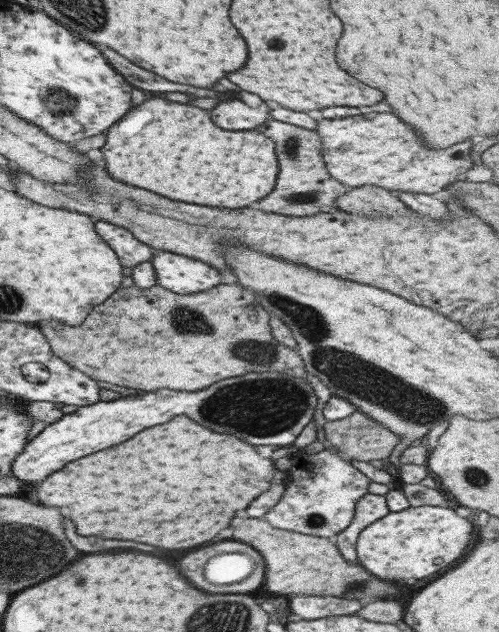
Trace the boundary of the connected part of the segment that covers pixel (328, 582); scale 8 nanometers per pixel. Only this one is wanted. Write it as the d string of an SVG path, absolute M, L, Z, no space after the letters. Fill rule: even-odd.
M233 518L231 538L249 544L265 562L265 590L273 594L305 594L305 596L337 596L337 598L393 598L395 584L369 576L361 566L351 566L339 556L337 547L328 538L273 528L257 518ZM357 586L357 588L355 588Z

